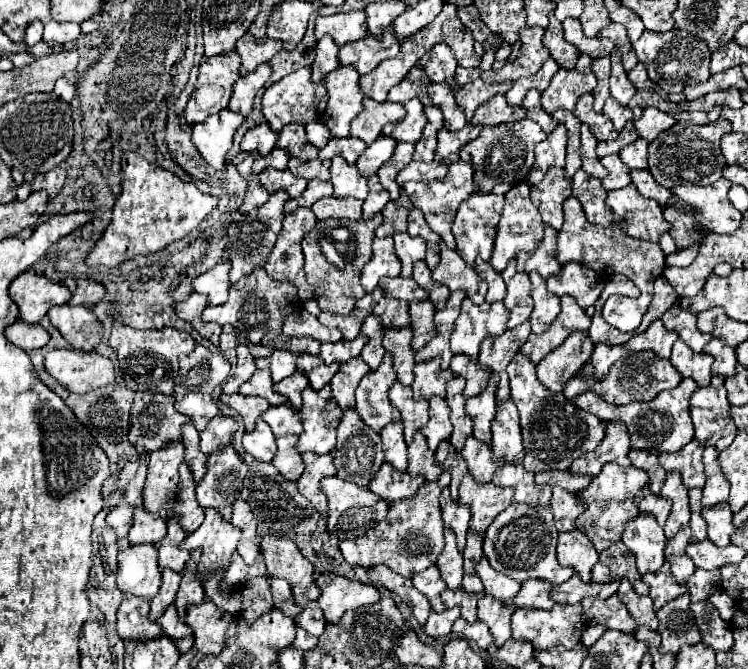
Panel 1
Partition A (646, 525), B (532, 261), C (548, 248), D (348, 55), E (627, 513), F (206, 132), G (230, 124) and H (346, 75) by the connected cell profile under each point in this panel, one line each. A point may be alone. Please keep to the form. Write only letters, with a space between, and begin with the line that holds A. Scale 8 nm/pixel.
A
B C
D
E
F G
H

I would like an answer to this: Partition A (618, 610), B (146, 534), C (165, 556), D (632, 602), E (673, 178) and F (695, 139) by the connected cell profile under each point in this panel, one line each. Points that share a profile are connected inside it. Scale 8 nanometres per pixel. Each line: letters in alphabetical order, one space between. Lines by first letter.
A
B
C
D
E F

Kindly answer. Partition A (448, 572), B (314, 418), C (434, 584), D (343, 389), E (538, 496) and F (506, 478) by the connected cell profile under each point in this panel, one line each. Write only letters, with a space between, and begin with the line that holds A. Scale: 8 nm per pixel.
A
B
C
D
E F

